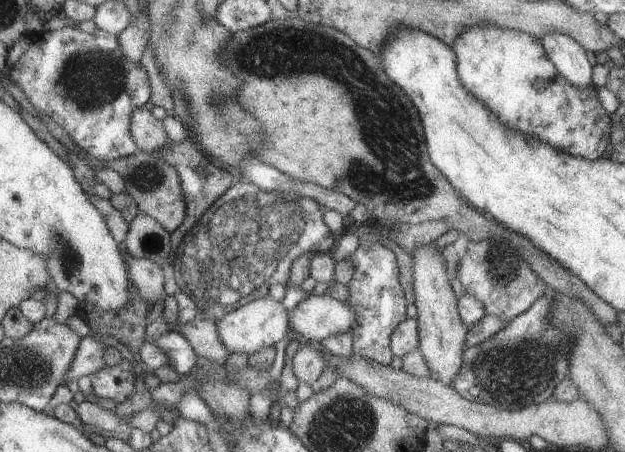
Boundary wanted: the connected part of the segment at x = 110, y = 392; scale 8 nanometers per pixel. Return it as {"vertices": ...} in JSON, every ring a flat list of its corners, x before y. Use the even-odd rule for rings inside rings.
{"vertices":[[123,359,119,365,104,365,101,371,89,376,94,393,99,397,109,397,118,404,135,394,133,383,136,375,133,364]]}

